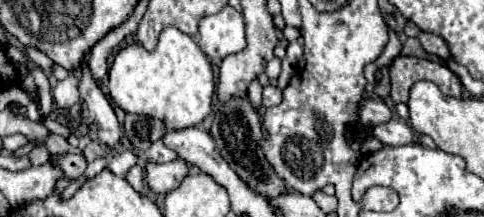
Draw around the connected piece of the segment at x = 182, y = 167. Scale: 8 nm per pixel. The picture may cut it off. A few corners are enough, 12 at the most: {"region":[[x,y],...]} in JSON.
{"region":[[181,158],[147,164],[147,184],[157,194],[175,190],[185,176]]}

